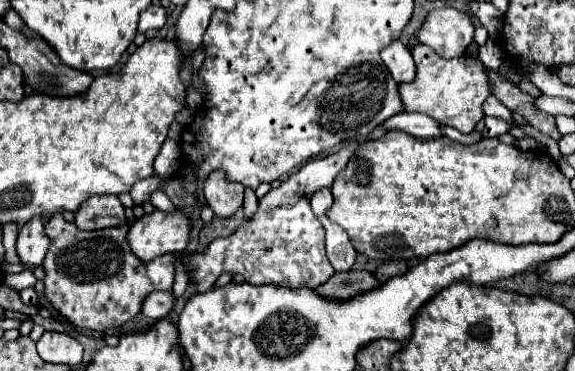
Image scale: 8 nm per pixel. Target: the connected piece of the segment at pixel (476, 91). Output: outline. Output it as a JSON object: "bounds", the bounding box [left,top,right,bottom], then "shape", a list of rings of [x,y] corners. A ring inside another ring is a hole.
{"bounds":[399,44,493,134],"shape":[[[417,44],[413,50],[413,60],[417,66],[417,76],[413,82],[399,86],[401,100],[407,112],[423,112],[437,122],[457,128],[463,134],[475,130],[477,122],[483,118],[481,104],[493,94],[487,68],[475,56],[459,56],[459,58],[441,58],[433,48],[425,44]]]}

